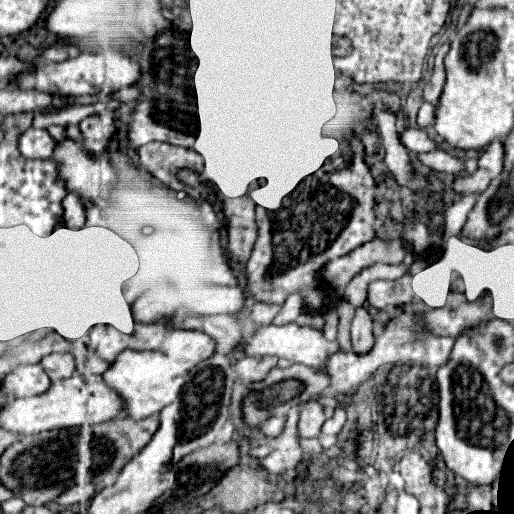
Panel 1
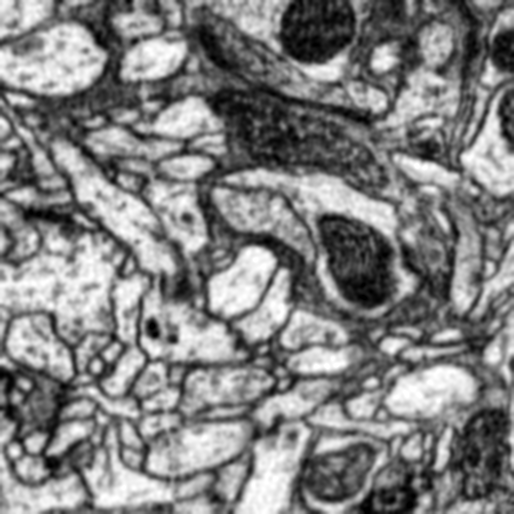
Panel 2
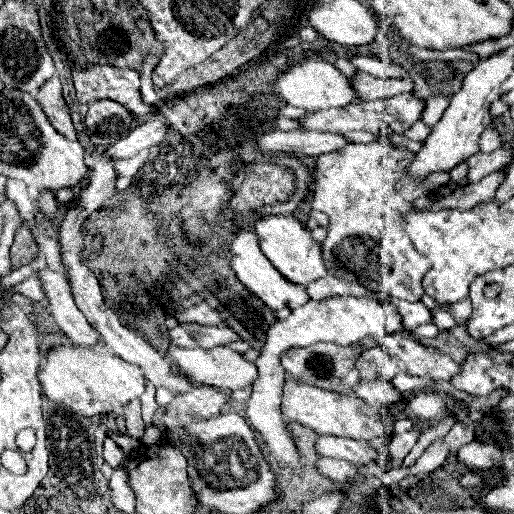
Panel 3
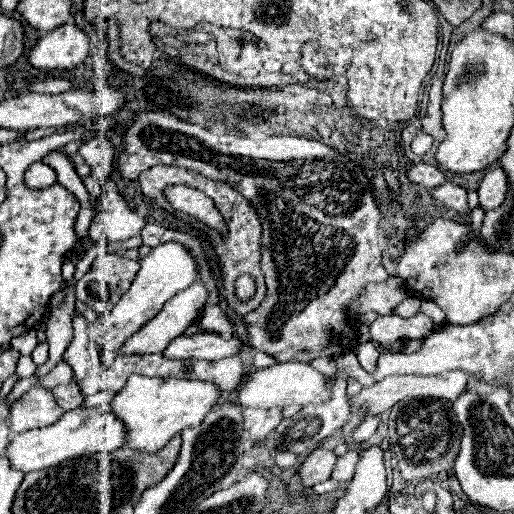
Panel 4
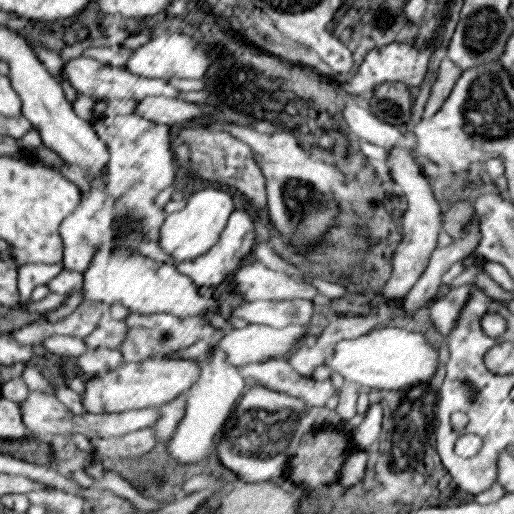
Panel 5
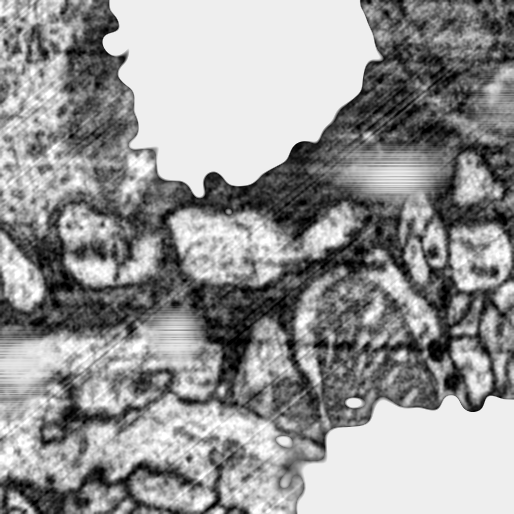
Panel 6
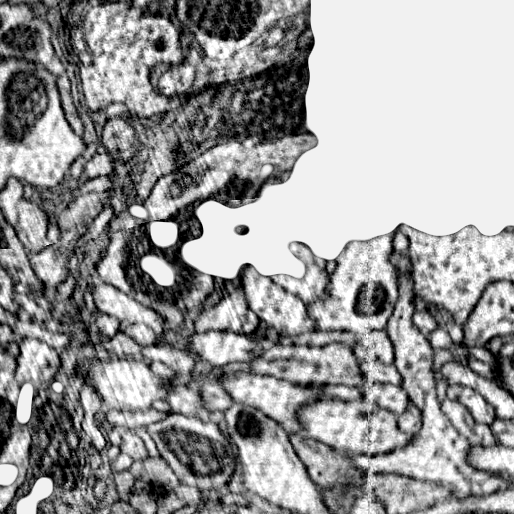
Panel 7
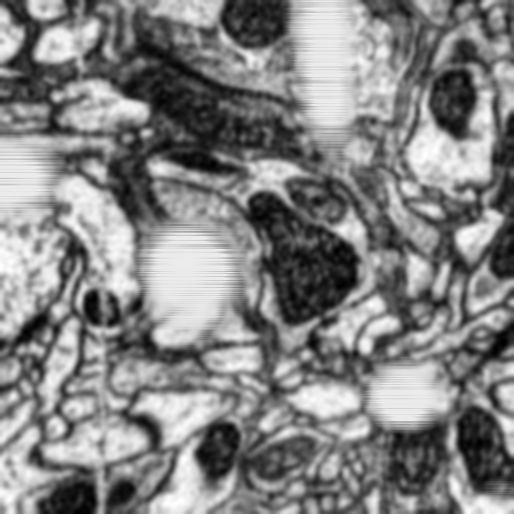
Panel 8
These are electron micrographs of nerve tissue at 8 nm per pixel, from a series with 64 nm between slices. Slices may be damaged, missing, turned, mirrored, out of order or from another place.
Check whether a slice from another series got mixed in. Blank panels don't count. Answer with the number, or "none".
6

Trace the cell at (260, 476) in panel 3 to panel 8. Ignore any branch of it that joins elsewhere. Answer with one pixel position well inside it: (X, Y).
(277, 460)

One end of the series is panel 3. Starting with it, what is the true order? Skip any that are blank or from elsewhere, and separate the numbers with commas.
3, 5, 2, 7, 8, 1, 4

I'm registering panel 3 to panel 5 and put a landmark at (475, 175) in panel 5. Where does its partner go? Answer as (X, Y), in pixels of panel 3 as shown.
(18, 194)

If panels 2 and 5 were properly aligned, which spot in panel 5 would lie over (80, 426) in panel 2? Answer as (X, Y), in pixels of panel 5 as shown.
(15, 353)

